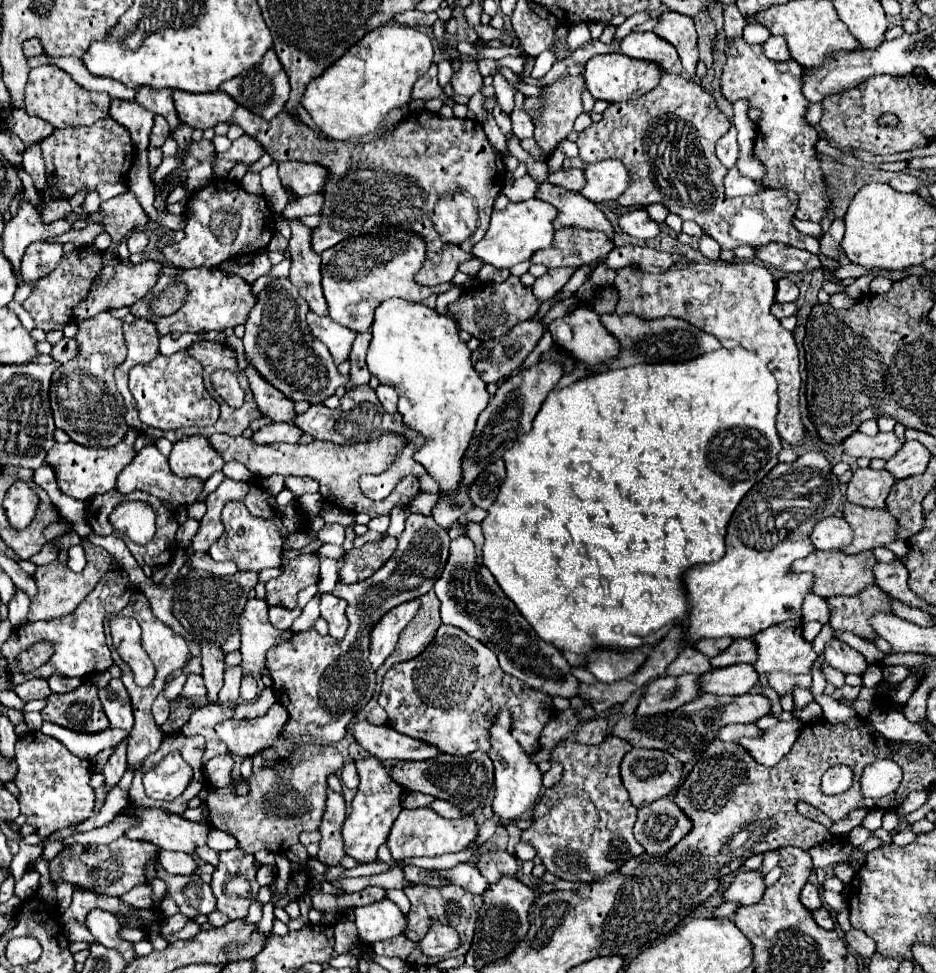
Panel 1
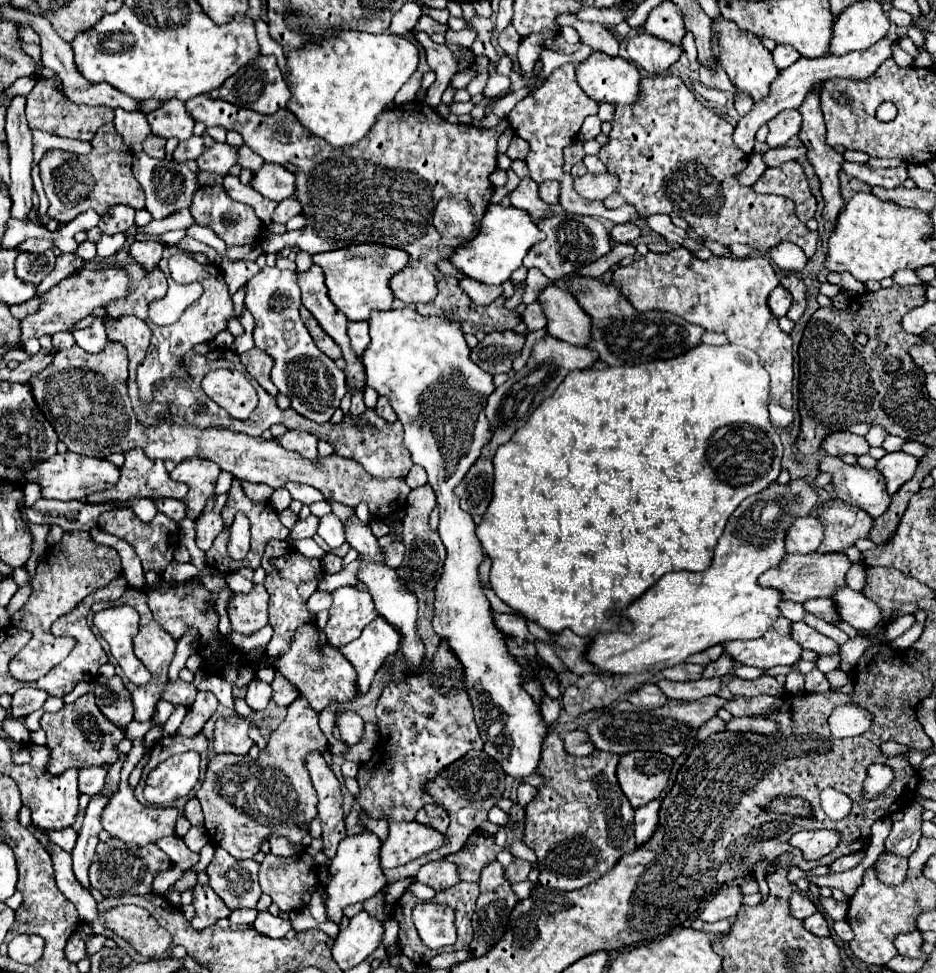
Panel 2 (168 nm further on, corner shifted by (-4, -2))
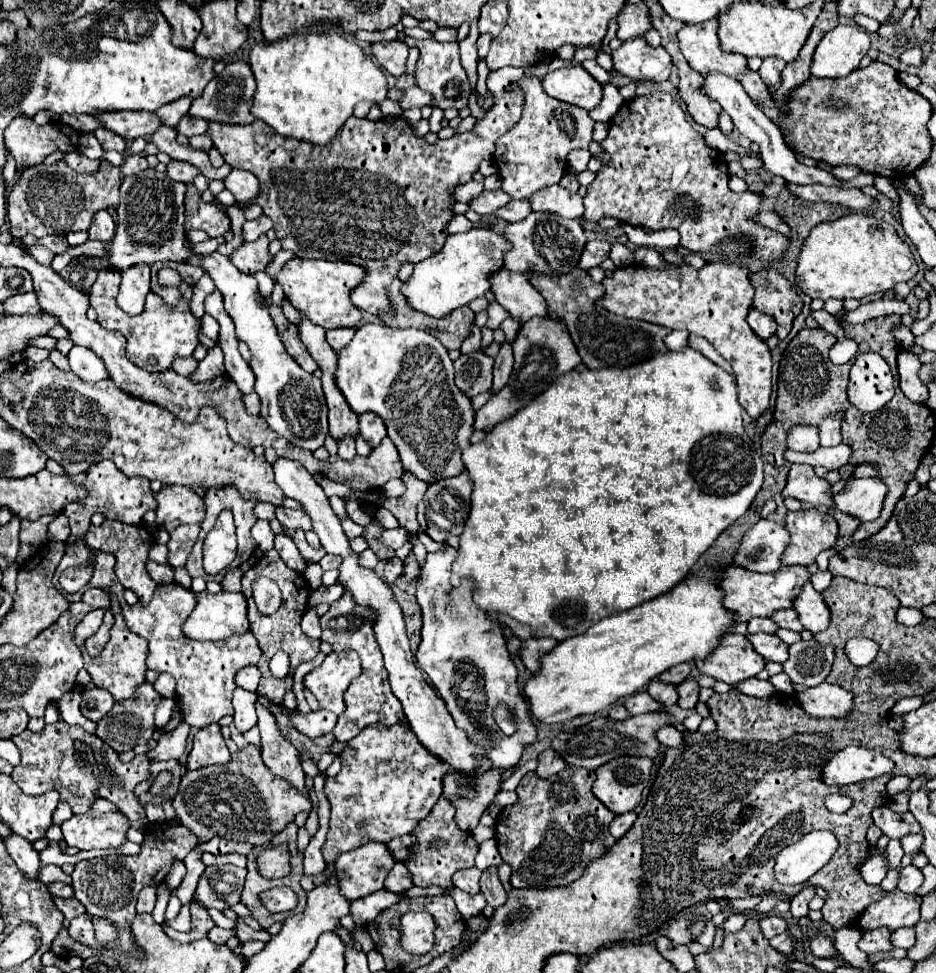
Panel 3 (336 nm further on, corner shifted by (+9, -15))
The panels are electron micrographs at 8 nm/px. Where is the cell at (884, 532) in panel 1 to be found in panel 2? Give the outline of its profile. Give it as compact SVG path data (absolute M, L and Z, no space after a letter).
M838 498L822 502L822 508L818 504L816 516L824 526L824 540L816 552L844 552L848 546L854 546L856 540L868 538L874 522L864 510Z

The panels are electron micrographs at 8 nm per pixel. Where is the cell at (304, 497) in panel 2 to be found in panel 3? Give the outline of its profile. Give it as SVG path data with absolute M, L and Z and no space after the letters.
M279 505L277 507L277 519L287 529L303 529L303 531L311 529L311 517L301 509L287 509L287 507Z

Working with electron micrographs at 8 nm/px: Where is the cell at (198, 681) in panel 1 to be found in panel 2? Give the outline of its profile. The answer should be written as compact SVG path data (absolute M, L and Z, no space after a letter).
M176 680L176 682L168 682L164 686L164 690L160 692L160 698L170 704L192 704L196 698L196 692L198 690L194 688L194 684Z

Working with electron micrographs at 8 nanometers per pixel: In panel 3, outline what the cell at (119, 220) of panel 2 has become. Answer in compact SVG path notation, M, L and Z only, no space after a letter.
M99 211L87 233L89 233L89 239L111 241L115 237L115 221L111 219L111 215L107 211Z

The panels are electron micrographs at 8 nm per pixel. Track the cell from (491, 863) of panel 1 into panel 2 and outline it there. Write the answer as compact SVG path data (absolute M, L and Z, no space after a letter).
M472 832L466 840L466 846L458 850L456 854L448 854L446 860L454 862L458 866L458 876L464 882L478 882L480 880L480 866L484 862L496 860L496 852L500 846L494 844L494 836L484 836L478 832Z

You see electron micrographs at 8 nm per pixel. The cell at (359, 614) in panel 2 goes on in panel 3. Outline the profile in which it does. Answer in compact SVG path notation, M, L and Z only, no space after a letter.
M345 593L339 601L331 603L329 611L321 617L321 627L323 627L323 639L329 641L333 645L333 649L341 649L341 641L343 637L347 637L349 633L343 635L341 629L331 629L331 619L337 619L337 617L361 617L363 623L361 625L353 625L351 629L351 651L357 651L359 657L361 657L362 673L359 677L352 680L347 691L344 694L345 703L347 703L347 709L339 715L339 721L335 725L335 739L337 741L349 741L353 739L365 725L371 725L371 723L385 723L385 725L393 725L401 719L405 719L403 715L403 709L401 709L401 703L399 699L393 695L389 683L387 683L387 671L385 671L383 657L379 655L379 647L377 647L377 641L375 641L375 635L373 635L373 621L371 621L371 615L373 611L369 611L367 607L359 607L353 597L349 593Z

